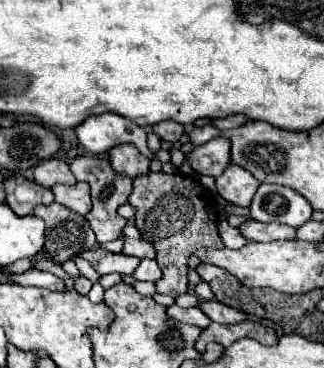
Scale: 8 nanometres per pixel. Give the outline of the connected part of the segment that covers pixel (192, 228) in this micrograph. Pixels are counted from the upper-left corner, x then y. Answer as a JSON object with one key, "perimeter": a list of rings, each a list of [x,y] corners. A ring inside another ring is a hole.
{"perimeter":[[[146,173],[134,179],[134,189],[128,203],[136,209],[134,225],[138,227],[142,239],[150,241],[156,249],[156,263],[162,269],[162,279],[156,283],[158,293],[178,297],[188,291],[188,281],[184,273],[184,261],[200,247],[222,249],[222,241],[216,227],[216,207],[206,199],[206,191],[198,181],[180,173]],[[212,209],[212,213],[208,213]]]}

